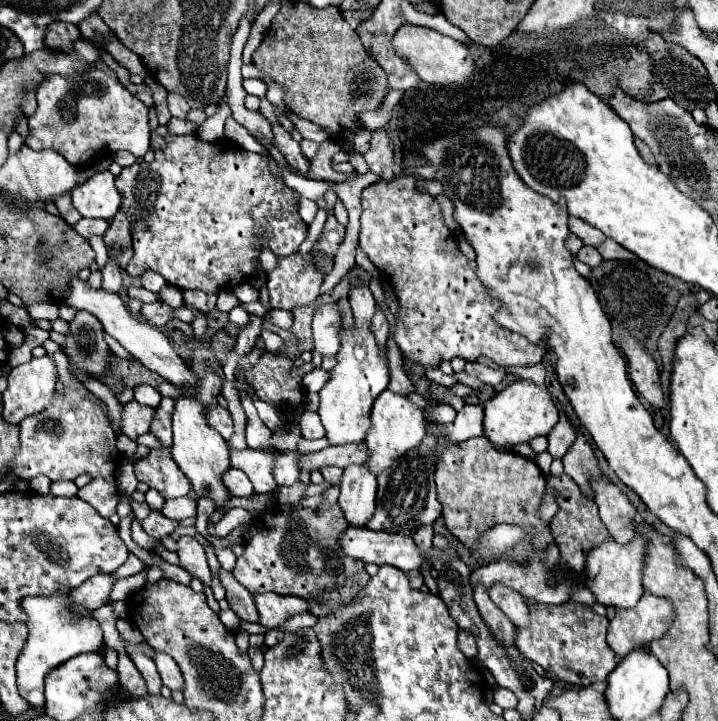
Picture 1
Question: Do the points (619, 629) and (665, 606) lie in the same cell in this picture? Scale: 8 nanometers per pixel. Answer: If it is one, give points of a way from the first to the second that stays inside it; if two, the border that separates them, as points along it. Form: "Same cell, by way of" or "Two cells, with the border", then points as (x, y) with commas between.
Same cell, by way of (645, 621)

